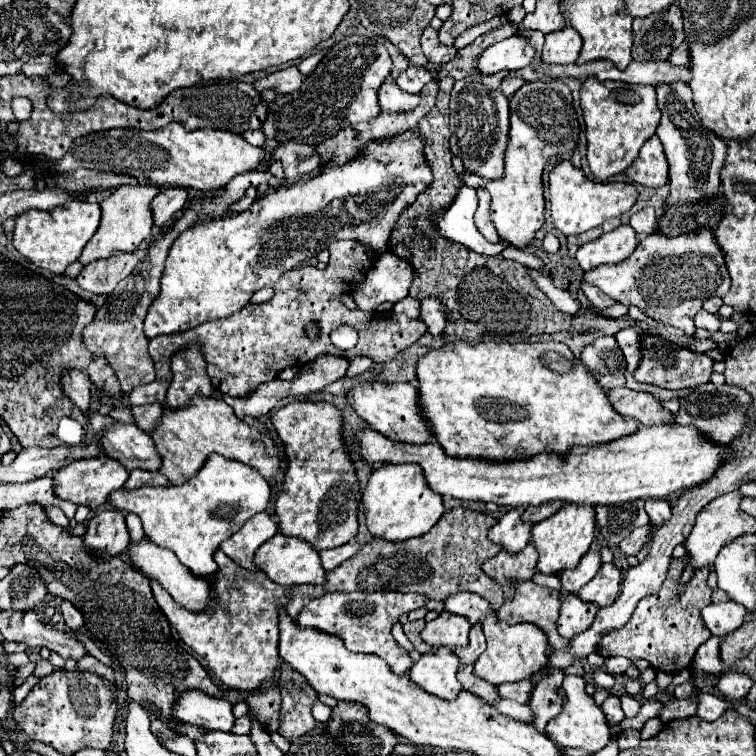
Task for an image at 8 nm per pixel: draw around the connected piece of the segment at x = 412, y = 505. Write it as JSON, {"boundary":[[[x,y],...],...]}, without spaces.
{"boundary":[[[377,464],[363,490],[367,528],[385,540],[407,540],[425,534],[445,514],[443,498],[431,490],[419,464]]]}

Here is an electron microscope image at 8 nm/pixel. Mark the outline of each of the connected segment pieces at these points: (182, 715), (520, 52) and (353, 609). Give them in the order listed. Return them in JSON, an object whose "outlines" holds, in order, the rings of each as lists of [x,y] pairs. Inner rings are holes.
{"outlines":[[[[195,690],[187,692],[187,696],[181,696],[175,702],[171,714],[175,720],[205,726],[207,730],[231,732],[235,726],[233,704],[229,700],[203,696],[203,692],[195,692]]],[[[519,36],[505,38],[493,46],[489,46],[485,52],[479,54],[475,60],[475,70],[481,74],[497,74],[499,70],[517,70],[529,66],[533,56],[533,48],[527,44],[527,40]]],[[[327,592],[321,598],[311,600],[297,616],[299,626],[315,626],[323,632],[343,638],[353,652],[373,652],[381,656],[389,668],[403,676],[413,666],[407,650],[397,644],[391,634],[393,624],[407,612],[427,604],[425,594],[403,594],[403,592]]]]}

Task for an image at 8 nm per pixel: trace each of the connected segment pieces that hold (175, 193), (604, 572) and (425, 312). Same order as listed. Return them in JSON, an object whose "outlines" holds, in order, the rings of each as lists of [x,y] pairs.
{"outlines":[[[[165,188],[161,196],[153,200],[153,216],[155,226],[165,226],[171,222],[171,216],[175,216],[187,202],[187,190],[185,188]]],[[[603,564],[599,572],[589,580],[581,590],[579,598],[587,602],[595,602],[597,606],[613,604],[613,600],[619,596],[619,584],[621,584],[621,572],[615,564]]],[[[423,298],[421,300],[421,320],[427,324],[427,328],[433,336],[439,336],[445,328],[445,320],[447,320],[441,302],[435,298]]]]}

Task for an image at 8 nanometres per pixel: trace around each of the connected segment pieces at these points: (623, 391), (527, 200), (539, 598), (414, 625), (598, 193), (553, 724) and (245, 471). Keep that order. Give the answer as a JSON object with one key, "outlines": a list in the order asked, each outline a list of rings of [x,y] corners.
{"outlines":[[[[613,388],[607,390],[613,408],[629,418],[639,420],[643,426],[653,424],[673,424],[675,414],[665,410],[661,402],[649,392],[635,392],[629,388]]],[[[559,80],[525,82],[511,98],[511,130],[505,148],[505,174],[497,180],[487,180],[463,172],[463,180],[470,187],[487,188],[491,194],[491,220],[503,242],[523,248],[533,242],[535,232],[545,224],[543,216],[543,184],[541,174],[551,156],[571,154],[579,140],[579,122],[573,108],[569,88]]],[[[519,580],[515,600],[505,602],[497,610],[497,616],[499,620],[509,624],[531,622],[547,634],[551,648],[563,648],[567,640],[559,636],[559,632],[555,630],[555,618],[559,618],[559,606],[561,596],[557,590],[543,588],[531,580],[529,582]]],[[[415,620],[415,622],[407,622],[407,624],[403,624],[403,630],[405,630],[407,638],[413,642],[415,650],[419,650],[421,654],[431,652],[431,646],[425,644],[423,638],[421,638],[421,630],[423,630],[423,626],[425,626],[425,620]]],[[[571,162],[557,164],[549,174],[549,206],[553,226],[563,234],[581,234],[589,228],[601,226],[605,220],[629,212],[637,200],[637,190],[627,182],[595,182],[583,176],[579,168],[573,168]]],[[[565,676],[563,688],[567,692],[567,702],[563,704],[561,714],[557,714],[555,718],[549,720],[549,724],[545,728],[547,736],[553,742],[557,742],[559,746],[563,746],[563,748],[567,748],[567,746],[569,748],[581,748],[581,750],[591,752],[591,754],[599,752],[611,740],[609,724],[607,724],[607,718],[603,714],[603,710],[587,694],[587,690],[585,690],[585,678],[581,678],[581,676]]],[[[219,454],[209,456],[207,464],[203,464],[205,468],[199,470],[199,474],[195,474],[195,480],[189,480],[183,486],[143,486],[137,490],[115,490],[109,496],[109,502],[125,512],[133,512],[141,518],[143,522],[143,530],[145,536],[155,542],[157,546],[169,548],[177,554],[177,558],[195,574],[195,576],[213,576],[219,566],[215,562],[215,552],[219,550],[221,542],[227,540],[235,530],[239,530],[245,520],[249,520],[251,516],[255,516],[257,512],[265,510],[271,498],[271,488],[267,484],[267,480],[263,480],[263,476],[259,476],[259,472],[255,472],[255,468],[237,462],[237,460],[229,460],[223,458]]]]}

